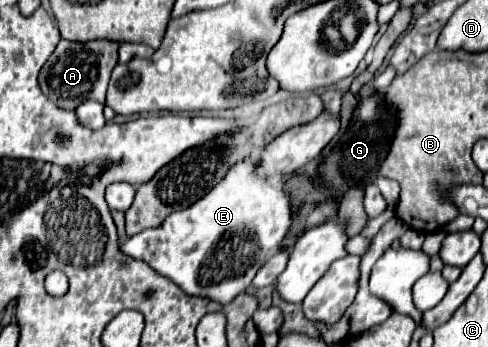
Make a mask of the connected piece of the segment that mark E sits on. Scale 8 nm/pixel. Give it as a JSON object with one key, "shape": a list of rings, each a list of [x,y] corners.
{"shape":[[[254,159],[242,161],[230,169],[230,173],[210,191],[202,201],[194,203],[188,209],[172,213],[162,227],[146,229],[126,243],[120,245],[120,251],[132,259],[146,261],[154,271],[172,279],[182,291],[196,297],[206,297],[218,303],[230,303],[234,297],[244,293],[250,287],[254,273],[262,263],[278,251],[286,231],[290,227],[290,199],[282,189],[274,189],[266,183],[264,177],[258,177],[254,171]]]}

